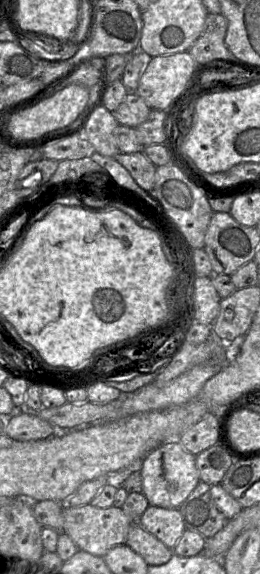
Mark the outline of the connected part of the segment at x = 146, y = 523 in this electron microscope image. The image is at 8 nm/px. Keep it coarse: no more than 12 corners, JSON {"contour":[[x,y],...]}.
{"contour":[[148,505],[136,522],[170,549],[185,530],[175,508]]}

